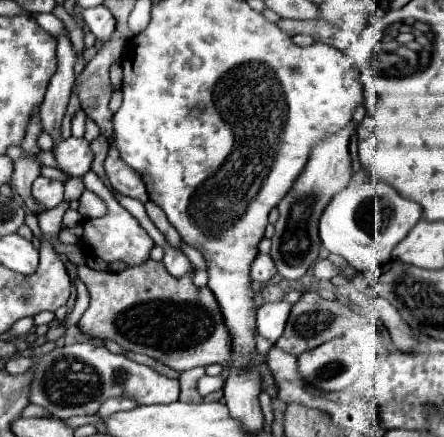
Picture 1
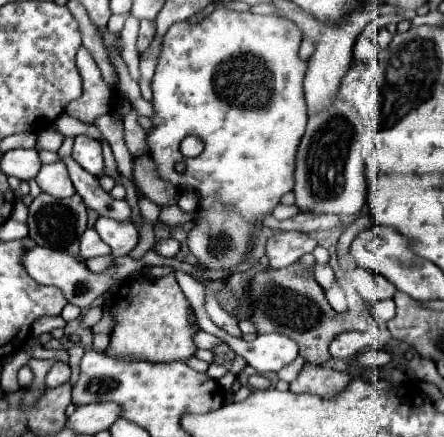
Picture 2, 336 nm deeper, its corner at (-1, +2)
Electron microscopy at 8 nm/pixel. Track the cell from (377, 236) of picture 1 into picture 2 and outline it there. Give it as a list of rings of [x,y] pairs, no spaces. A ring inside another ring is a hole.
[[[354,269],[348,271],[348,277],[352,279],[352,283],[356,285],[356,291],[370,303],[376,305],[384,299],[392,299],[396,295],[396,287],[390,285],[390,281],[386,281],[382,275],[376,273],[368,273],[368,269]]]

